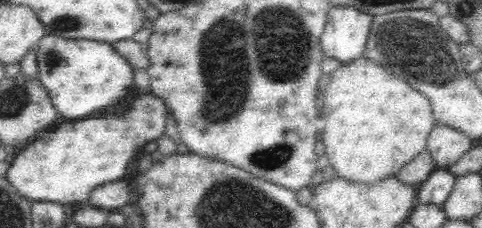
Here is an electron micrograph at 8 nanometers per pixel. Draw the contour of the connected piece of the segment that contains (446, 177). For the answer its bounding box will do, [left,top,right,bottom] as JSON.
[417,169,456,204]

